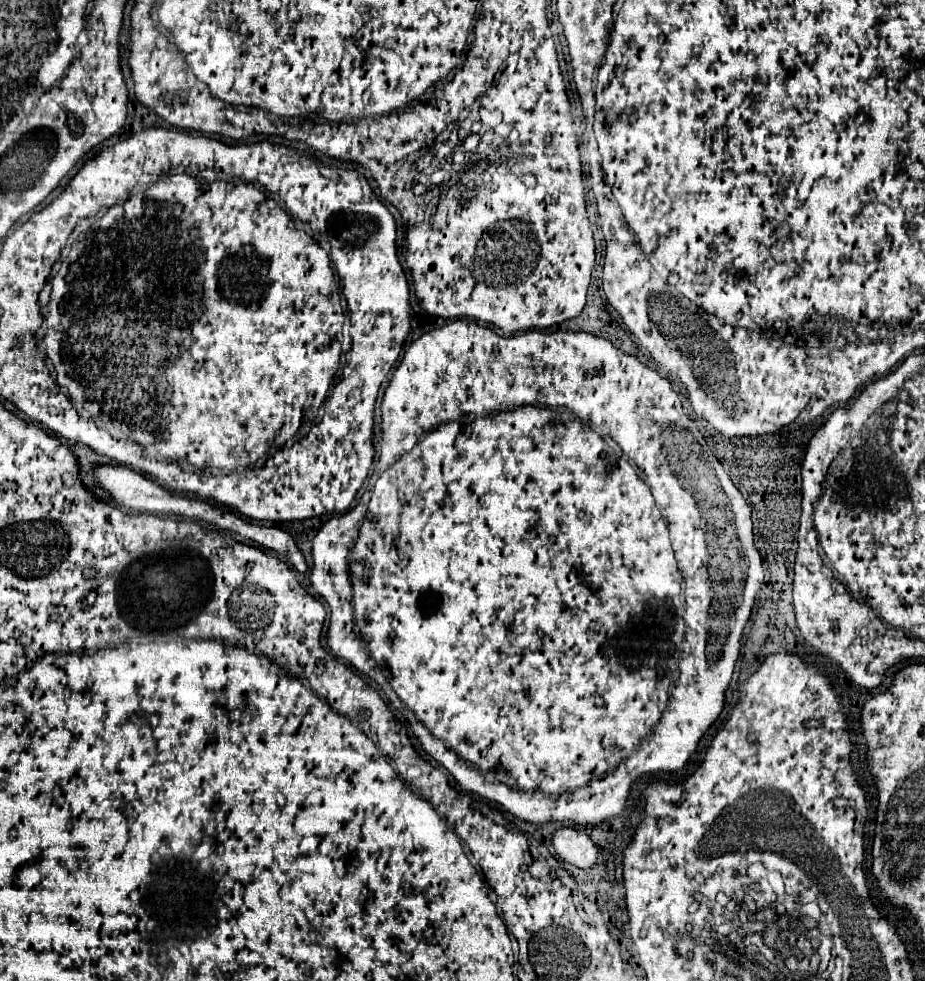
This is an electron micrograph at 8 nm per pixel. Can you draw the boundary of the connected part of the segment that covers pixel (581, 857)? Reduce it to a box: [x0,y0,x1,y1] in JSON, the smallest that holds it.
[552,828,596,868]

